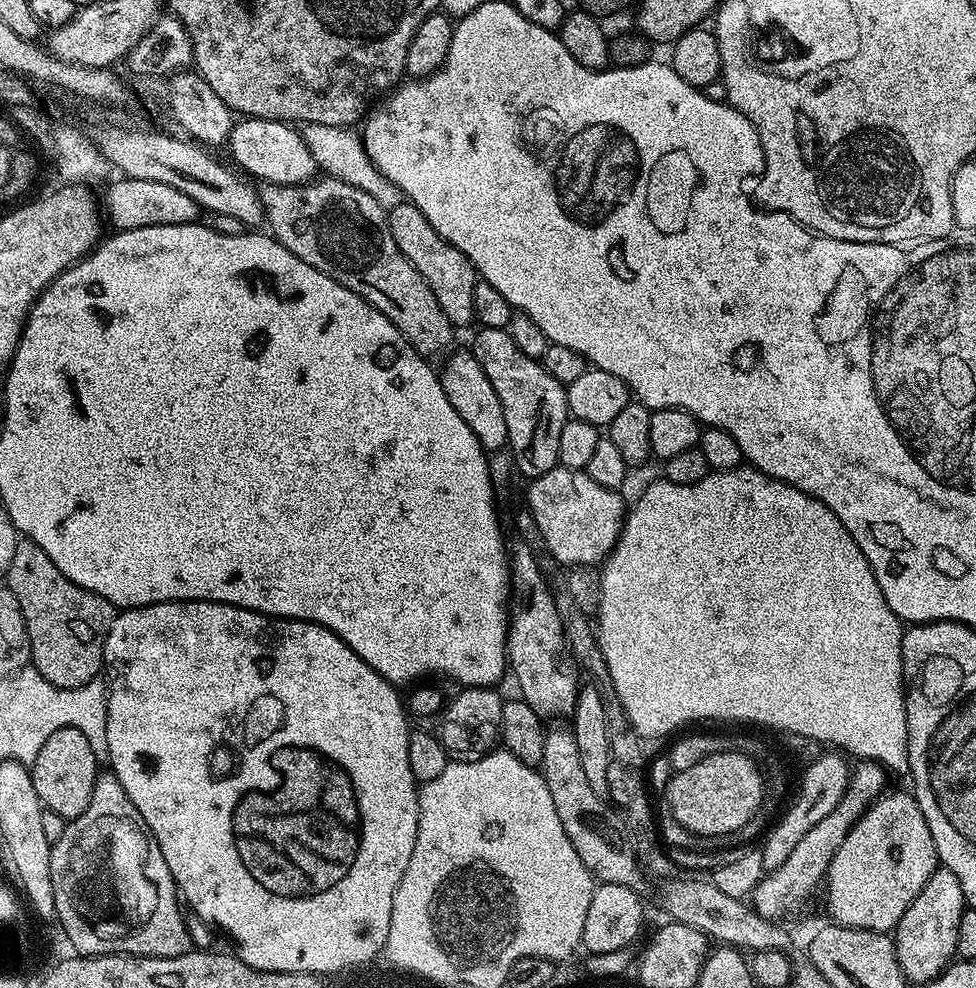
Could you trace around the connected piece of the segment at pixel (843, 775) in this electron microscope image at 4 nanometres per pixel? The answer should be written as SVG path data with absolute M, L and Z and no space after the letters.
M828 750L803 769L805 772L800 776L800 789L797 790L792 805L788 804L783 809L784 817L782 817L782 812L779 819L767 829L766 835L763 837L762 847L759 851L764 859L763 867L765 869L771 870L782 866L782 862L786 862L787 856L794 851L794 846L798 846L802 837L816 823L822 822L822 818L826 818L826 814L830 814L830 810L834 810L834 806L838 806L838 802L842 802L842 794L846 794L850 775L850 764L847 762L849 763L839 751Z

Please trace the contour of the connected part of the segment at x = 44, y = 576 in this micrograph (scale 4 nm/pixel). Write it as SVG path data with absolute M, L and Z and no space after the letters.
M21 539L14 550L14 559L10 562L10 570L6 577L6 586L18 598L18 606L22 610L22 618L26 622L28 641L30 642L31 667L59 688L81 688L101 675L104 668L104 647L108 631L112 625L114 609L106 598L70 582L50 558L46 558L46 550L32 540Z

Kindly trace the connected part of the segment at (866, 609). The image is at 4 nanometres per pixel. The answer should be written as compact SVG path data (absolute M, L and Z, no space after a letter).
M741 466L734 470L726 470L725 472L709 471L708 476L702 478L702 482L694 482L690 486L678 486L669 480L657 478L637 498L636 505L633 508L631 505L627 509L624 518L624 528L620 531L618 542L612 548L612 552L602 565L600 573L600 602L598 605L598 615L594 620L594 639L600 645L602 658L606 658L606 666L610 670L610 678L613 680L614 690L617 691L617 696L621 699L622 706L625 707L626 717L633 724L633 730L641 738L668 736L675 728L680 728L683 724L690 723L691 720L749 720L752 724L765 724L768 728L777 728L777 733L780 734L793 732L794 734L809 735L819 740L821 745L835 746L837 749L847 753L849 757L856 756L855 759L857 761L873 760L875 764L882 765L884 769L892 774L895 774L895 772L902 772L902 774L908 772L908 711L904 701L906 685L904 682L904 659L902 658L902 638L905 631L905 625L894 614L894 610L890 610L890 606L886 606L886 598L878 586L878 578L874 578L874 570L870 566L866 554L862 554L858 542L854 542L850 530L846 530L846 526L842 526L842 522L838 517L818 498L798 490L793 484L787 484L781 480L770 478L751 466Z

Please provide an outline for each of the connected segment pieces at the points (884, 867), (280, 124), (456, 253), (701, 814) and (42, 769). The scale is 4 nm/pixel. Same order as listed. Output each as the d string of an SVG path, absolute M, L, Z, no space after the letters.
M885 791L880 799L866 809L854 822L854 826L842 838L842 844L828 863L828 873L824 888L824 904L828 907L831 923L841 924L847 928L861 928L871 932L891 933L896 923L906 914L910 902L918 898L922 886L935 874L938 861L934 838L930 834L930 826L926 826L926 818L922 818L922 810L918 806L915 795L911 791Z
M237 119L228 135L226 151L241 173L257 176L264 184L306 184L318 172L314 154L310 154L303 135L282 120Z
M407 202L391 208L388 212L388 225L390 234L394 234L394 242L398 242L398 250L406 254L414 270L422 274L426 286L434 290L434 298L438 298L438 306L442 306L442 314L446 314L448 321L454 326L473 323L476 320L474 286L478 277L475 266L469 262L466 254L462 254L462 250L450 246L450 242L443 240L438 230L430 226L422 210Z
M742 752L710 754L683 771L670 782L666 791L668 808L672 816L697 838L730 834L745 822L750 822L760 808L764 794L762 768Z
M63 727L50 734L39 748L38 756L30 765L29 772L34 790L41 804L59 819L69 820L82 814L90 802L94 782L100 773L100 758L90 740L76 727Z

